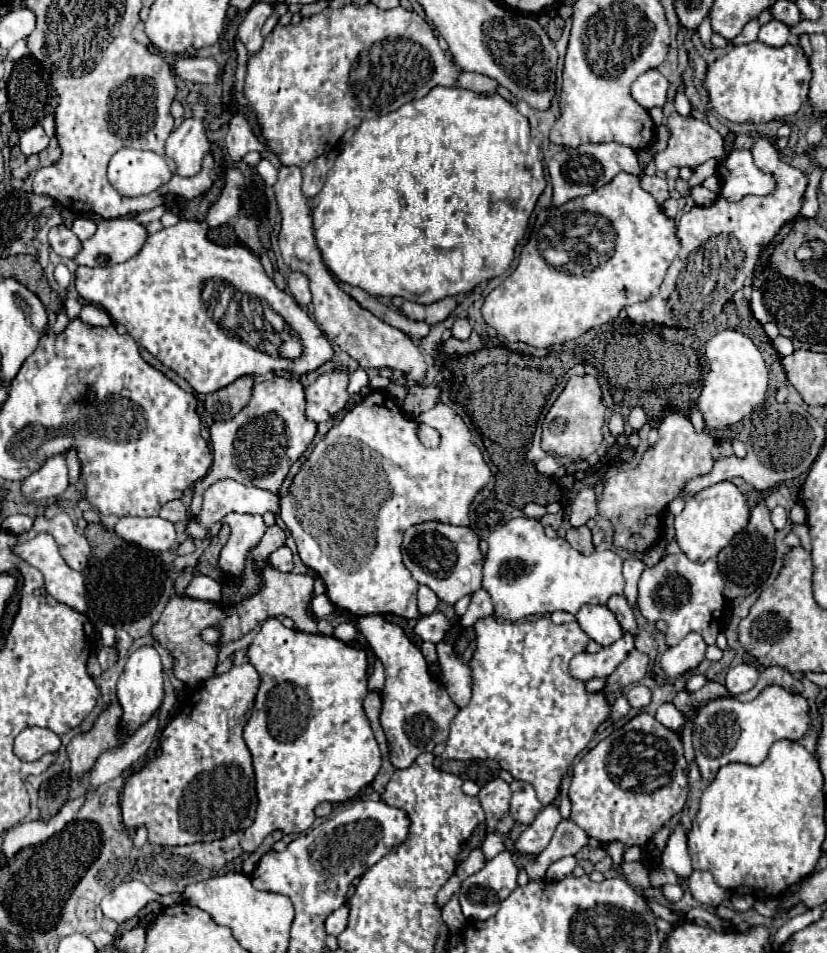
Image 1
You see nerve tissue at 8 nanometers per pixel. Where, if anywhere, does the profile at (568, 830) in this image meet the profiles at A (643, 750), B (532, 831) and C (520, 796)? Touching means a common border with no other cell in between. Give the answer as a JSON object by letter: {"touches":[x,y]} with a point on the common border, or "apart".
{"A":{"touches":[580,827]},"B":{"touches":[550,840]},"C":"apart"}

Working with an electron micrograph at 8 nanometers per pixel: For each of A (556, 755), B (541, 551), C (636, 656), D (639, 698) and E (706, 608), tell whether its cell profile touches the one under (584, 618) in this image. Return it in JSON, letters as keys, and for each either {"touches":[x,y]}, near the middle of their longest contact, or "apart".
{"A":{"touches":[582,629]},"B":{"touches":[589,604]},"C":"apart","D":"apart","E":"apart"}

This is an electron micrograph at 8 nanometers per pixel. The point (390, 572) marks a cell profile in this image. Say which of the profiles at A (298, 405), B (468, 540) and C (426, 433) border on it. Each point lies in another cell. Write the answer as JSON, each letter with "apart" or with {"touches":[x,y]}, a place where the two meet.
{"A":{"touches":[234,480]},"B":{"touches":[419,524]},"C":{"touches":[432,428]}}

